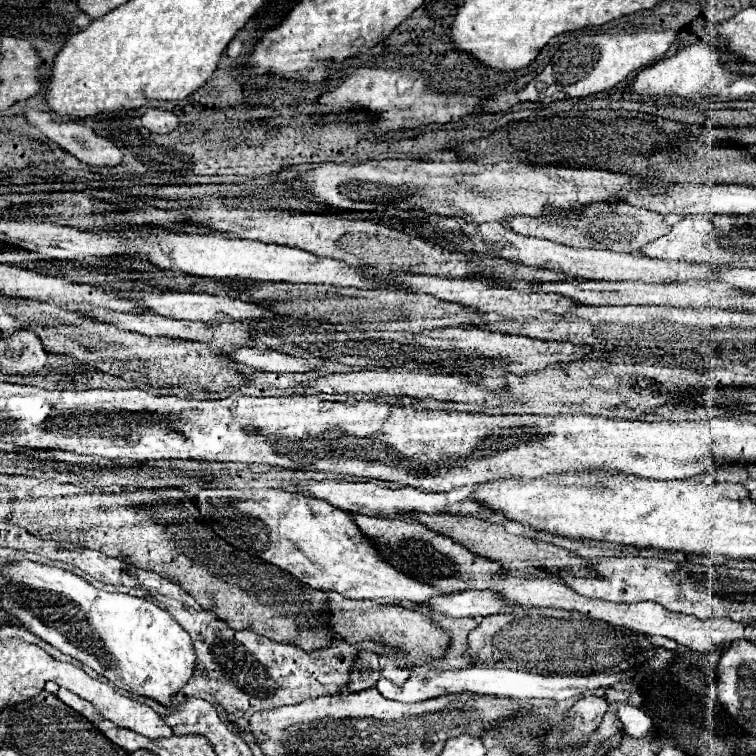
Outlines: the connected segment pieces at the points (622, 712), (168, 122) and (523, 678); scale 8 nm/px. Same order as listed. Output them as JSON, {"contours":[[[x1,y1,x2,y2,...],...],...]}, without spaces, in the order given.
{"contours":[[[626,702,614,704,614,714,624,722,624,732,632,738,652,738,654,736,654,724,650,716,646,716,638,706,630,706]],[[148,108,144,114,142,114,142,126,148,128,150,132,158,132,158,134,164,134,164,132,170,132,174,130,180,120,176,118,174,112,168,112,168,110,160,110,160,108]],[[432,666,424,668,422,672,412,674,404,684,392,684,390,680,380,678,376,688,382,692,384,698,400,700,400,702,420,702,438,698,442,694,494,694,494,696,508,696,508,698,552,698,552,700,566,700,570,696,578,696,586,690,606,688,620,680,626,680,628,674,590,674,590,676,542,676,528,670,510,670,510,668,490,668,490,666,472,666,464,670,436,670]]]}

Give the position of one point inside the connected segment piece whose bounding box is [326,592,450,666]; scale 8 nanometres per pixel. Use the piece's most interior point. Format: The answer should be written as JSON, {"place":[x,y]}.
{"place":[355,620]}

